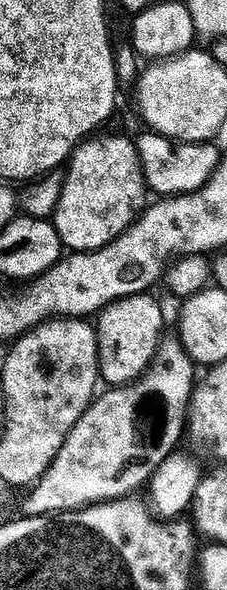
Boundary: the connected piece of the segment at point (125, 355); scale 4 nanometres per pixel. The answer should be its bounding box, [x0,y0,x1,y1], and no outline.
[97,293,165,386]

